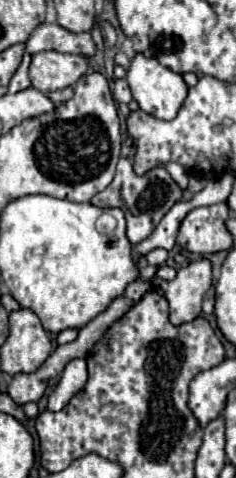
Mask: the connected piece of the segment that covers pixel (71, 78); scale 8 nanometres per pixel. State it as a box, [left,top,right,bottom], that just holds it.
[29,52,89,94]

